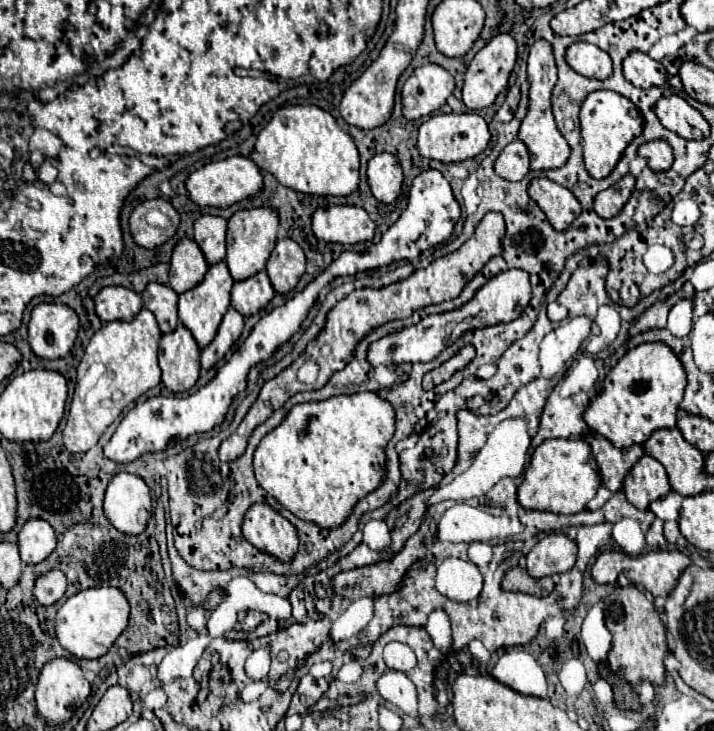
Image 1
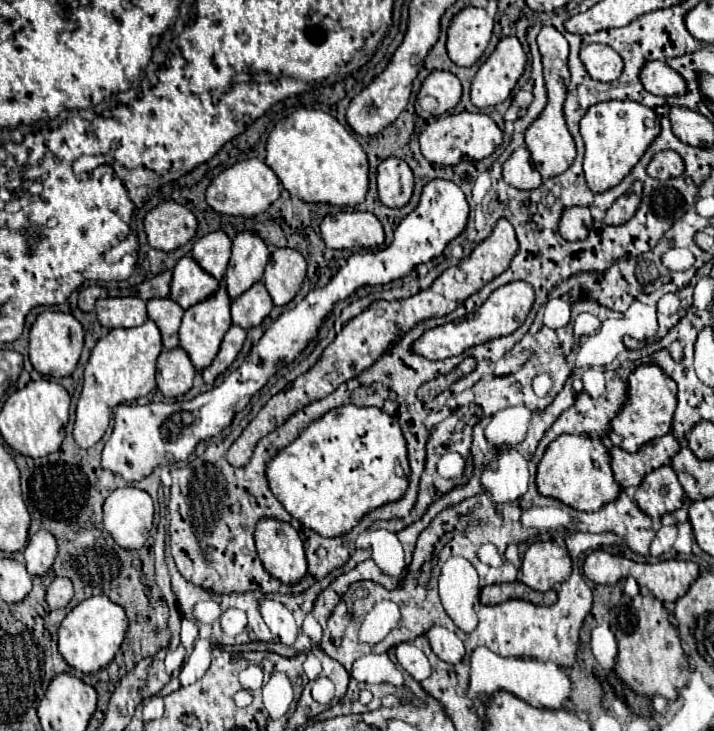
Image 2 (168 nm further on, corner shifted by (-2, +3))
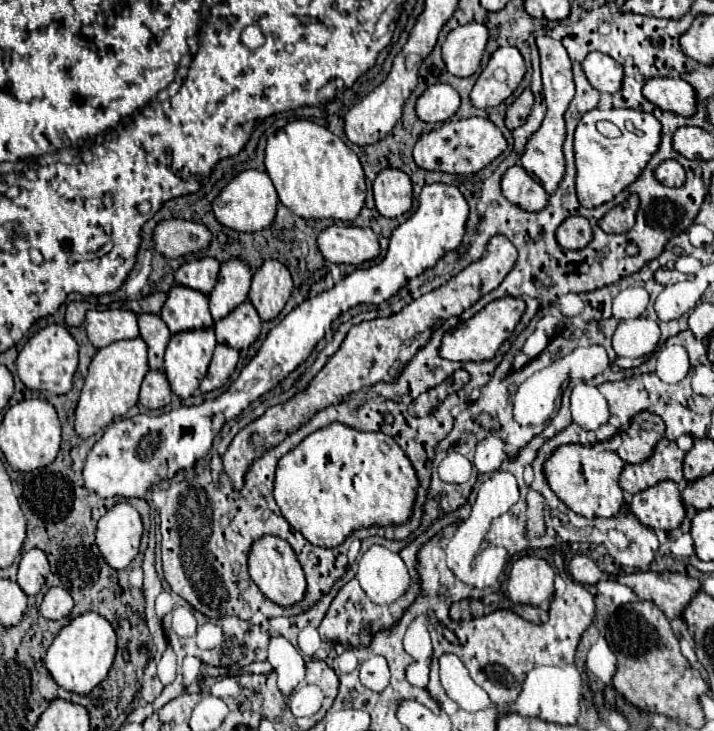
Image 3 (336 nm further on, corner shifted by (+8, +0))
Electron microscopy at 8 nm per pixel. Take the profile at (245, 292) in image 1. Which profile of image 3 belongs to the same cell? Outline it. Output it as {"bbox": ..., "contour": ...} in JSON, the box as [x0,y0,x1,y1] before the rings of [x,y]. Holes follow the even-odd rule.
{"bbox":[214,301,262,349],"contour":[[[244,301],[238,305],[232,313],[228,313],[224,319],[216,321],[214,331],[218,343],[228,343],[234,349],[248,349],[256,337],[260,335],[262,321],[258,317],[258,311],[250,301]]]}

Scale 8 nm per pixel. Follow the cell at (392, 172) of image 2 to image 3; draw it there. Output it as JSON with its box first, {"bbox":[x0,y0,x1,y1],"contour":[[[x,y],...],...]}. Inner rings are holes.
{"bbox":[372,169,412,217],"contour":[[[382,169],[372,187],[376,209],[384,217],[398,217],[412,207],[412,183],[404,171]]]}

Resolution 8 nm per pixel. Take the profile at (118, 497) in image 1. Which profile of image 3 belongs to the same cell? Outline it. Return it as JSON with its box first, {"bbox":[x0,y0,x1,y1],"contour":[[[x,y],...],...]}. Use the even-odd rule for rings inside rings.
{"bbox":[96,501,142,569],"contour":[[[126,501],[114,503],[98,521],[96,543],[102,557],[114,569],[124,569],[138,555],[142,521],[136,507]]]}

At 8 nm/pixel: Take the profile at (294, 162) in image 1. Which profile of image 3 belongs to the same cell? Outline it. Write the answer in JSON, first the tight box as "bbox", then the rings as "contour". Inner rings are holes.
{"bbox":[266,119,366,221],"contour":[[[294,119],[268,137],[266,173],[270,175],[280,201],[304,219],[352,221],[366,199],[366,177],[358,155],[332,131],[306,119]]]}

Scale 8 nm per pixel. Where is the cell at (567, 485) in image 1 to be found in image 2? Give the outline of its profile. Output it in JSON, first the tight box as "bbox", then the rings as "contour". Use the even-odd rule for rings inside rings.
{"bbox":[536,434,620,512],"contour":[[[562,434],[548,444],[540,464],[536,484],[540,494],[552,496],[574,510],[596,512],[604,504],[614,502],[620,494],[620,484],[614,482],[610,468],[610,454],[602,440],[592,440],[576,434]]]}

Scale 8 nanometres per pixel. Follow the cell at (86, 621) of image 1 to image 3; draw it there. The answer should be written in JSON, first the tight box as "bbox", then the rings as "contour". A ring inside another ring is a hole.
{"bbox":[44,613,116,695],"contour":[[[82,613],[74,617],[66,627],[62,627],[60,633],[54,637],[52,645],[48,647],[44,665],[58,685],[62,685],[68,691],[86,695],[108,675],[114,655],[116,633],[110,621],[98,613]]]}

